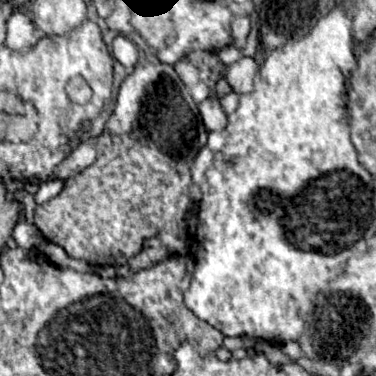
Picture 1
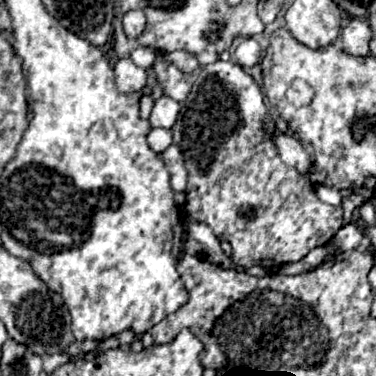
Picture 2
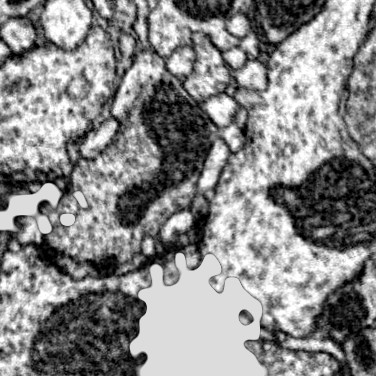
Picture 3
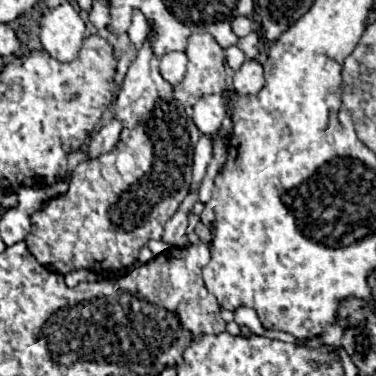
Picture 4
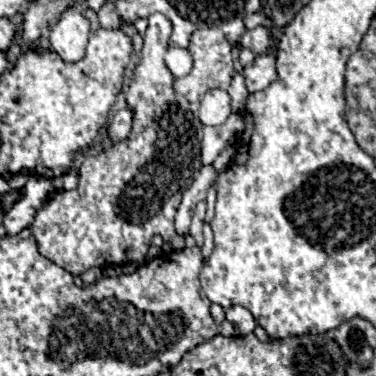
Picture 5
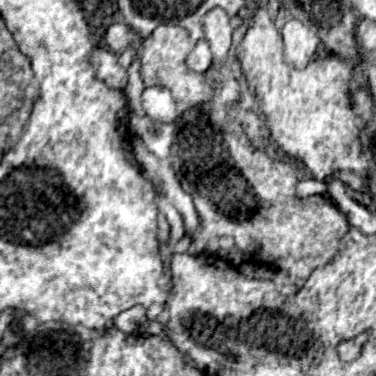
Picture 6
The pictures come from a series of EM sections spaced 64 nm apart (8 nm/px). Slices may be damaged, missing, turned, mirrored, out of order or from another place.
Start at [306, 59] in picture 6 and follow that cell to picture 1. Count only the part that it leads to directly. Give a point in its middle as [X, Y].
[60, 8]

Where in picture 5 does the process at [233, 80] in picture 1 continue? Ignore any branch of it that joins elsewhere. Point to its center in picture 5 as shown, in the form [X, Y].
[259, 77]

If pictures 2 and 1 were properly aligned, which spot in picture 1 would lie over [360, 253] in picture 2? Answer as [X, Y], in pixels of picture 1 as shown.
[11, 250]

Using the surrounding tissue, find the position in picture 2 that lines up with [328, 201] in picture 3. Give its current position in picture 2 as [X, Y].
[54, 206]

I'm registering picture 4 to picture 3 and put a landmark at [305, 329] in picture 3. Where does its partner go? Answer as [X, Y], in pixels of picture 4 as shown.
[308, 331]

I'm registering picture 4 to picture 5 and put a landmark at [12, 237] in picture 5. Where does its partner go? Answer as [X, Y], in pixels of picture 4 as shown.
[6, 242]

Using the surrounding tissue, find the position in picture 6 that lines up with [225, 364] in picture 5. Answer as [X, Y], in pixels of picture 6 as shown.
[147, 365]

